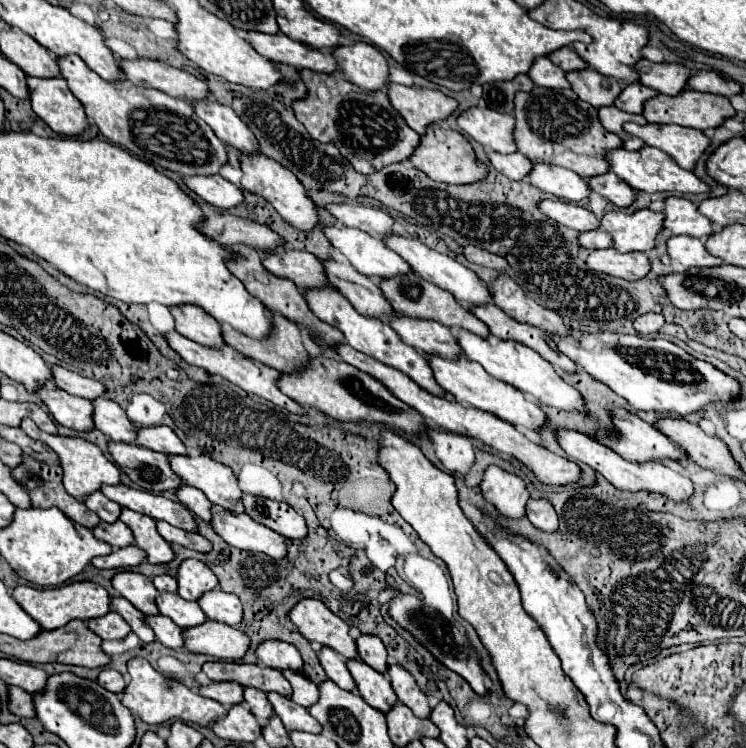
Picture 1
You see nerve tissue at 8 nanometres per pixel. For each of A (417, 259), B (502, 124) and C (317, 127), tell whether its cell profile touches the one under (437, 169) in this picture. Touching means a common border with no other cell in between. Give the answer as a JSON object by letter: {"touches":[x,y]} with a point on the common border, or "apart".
{"A":"apart","B":{"touches":[465,134]},"C":{"touches":[415,147]}}

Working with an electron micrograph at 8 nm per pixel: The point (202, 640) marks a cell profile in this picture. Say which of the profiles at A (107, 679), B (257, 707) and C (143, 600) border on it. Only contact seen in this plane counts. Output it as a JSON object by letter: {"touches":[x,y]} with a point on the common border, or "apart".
{"A":"apart","B":"apart","C":"apart"}

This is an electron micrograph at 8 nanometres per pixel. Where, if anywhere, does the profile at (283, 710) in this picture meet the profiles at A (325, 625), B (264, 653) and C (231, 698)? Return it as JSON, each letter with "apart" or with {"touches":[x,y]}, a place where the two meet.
{"A":"apart","B":"apart","C":"apart"}

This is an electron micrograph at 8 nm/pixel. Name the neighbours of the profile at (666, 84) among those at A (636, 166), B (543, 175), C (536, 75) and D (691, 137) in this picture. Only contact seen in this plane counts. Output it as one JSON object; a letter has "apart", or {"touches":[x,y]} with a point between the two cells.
{"A":"apart","B":"apart","C":"apart","D":"apart"}

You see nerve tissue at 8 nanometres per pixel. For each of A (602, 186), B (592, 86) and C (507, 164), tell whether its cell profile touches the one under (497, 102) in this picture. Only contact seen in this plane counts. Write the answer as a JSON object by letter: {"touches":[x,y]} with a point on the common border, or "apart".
{"A":"apart","B":"apart","C":"apart"}

